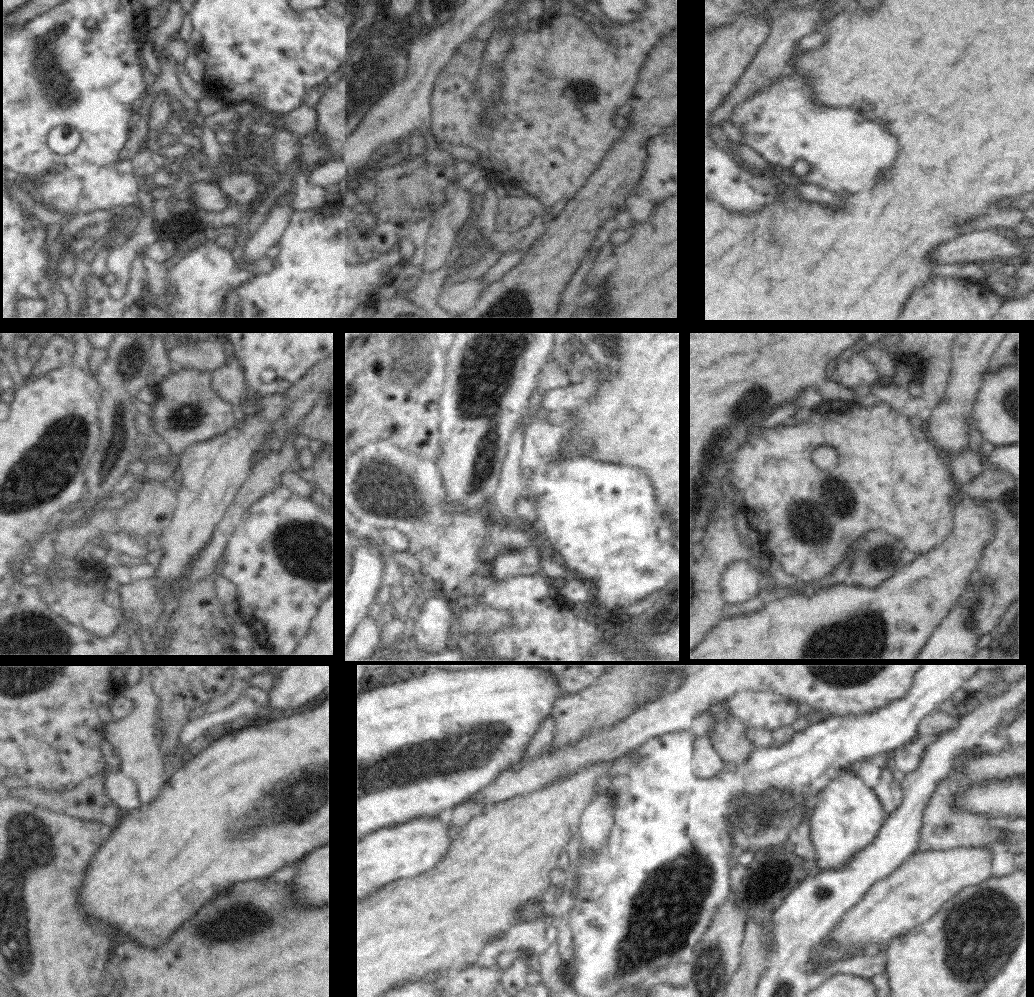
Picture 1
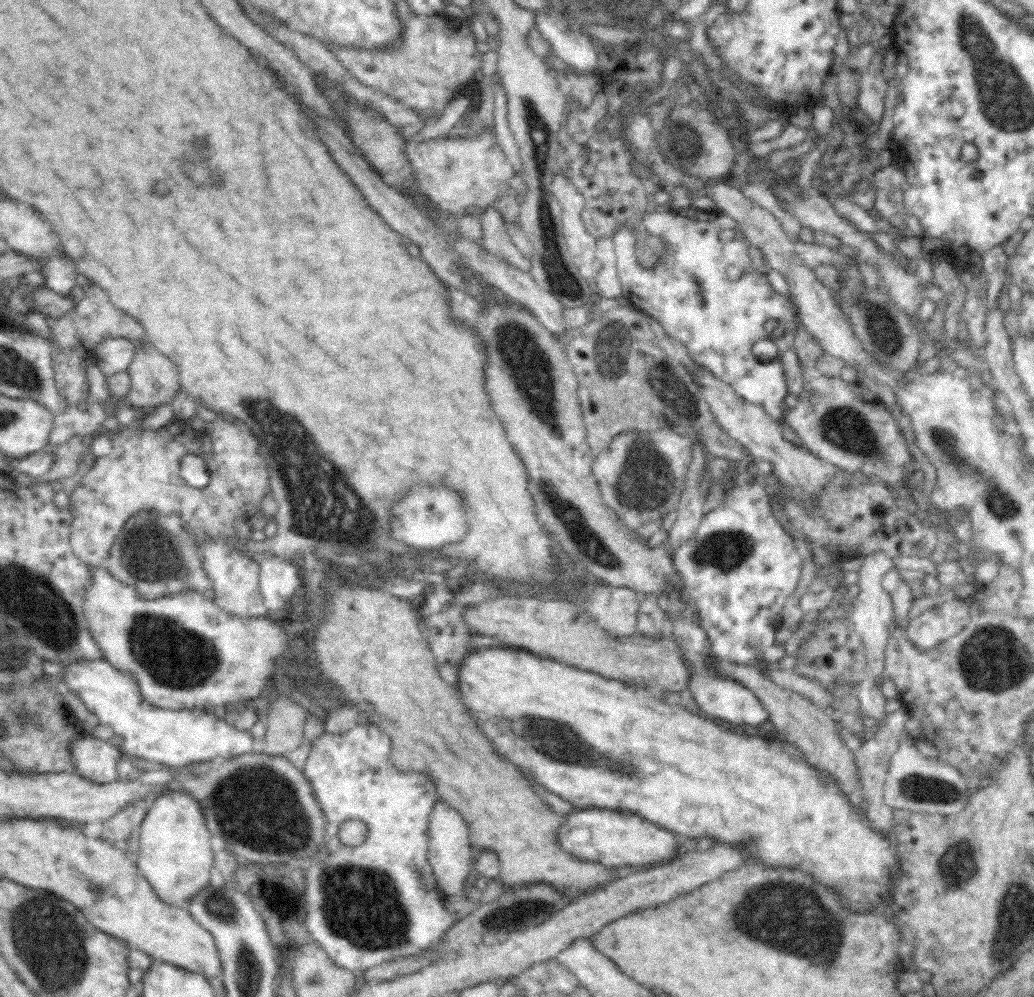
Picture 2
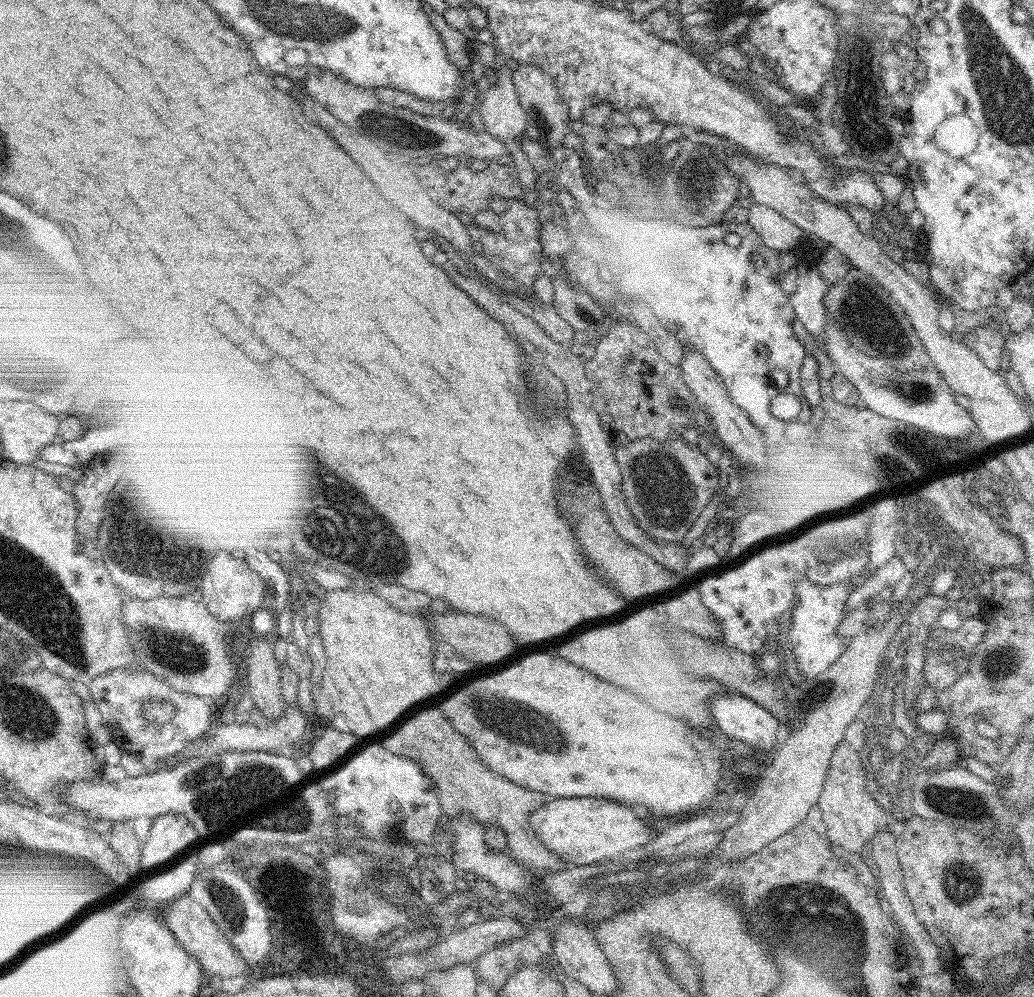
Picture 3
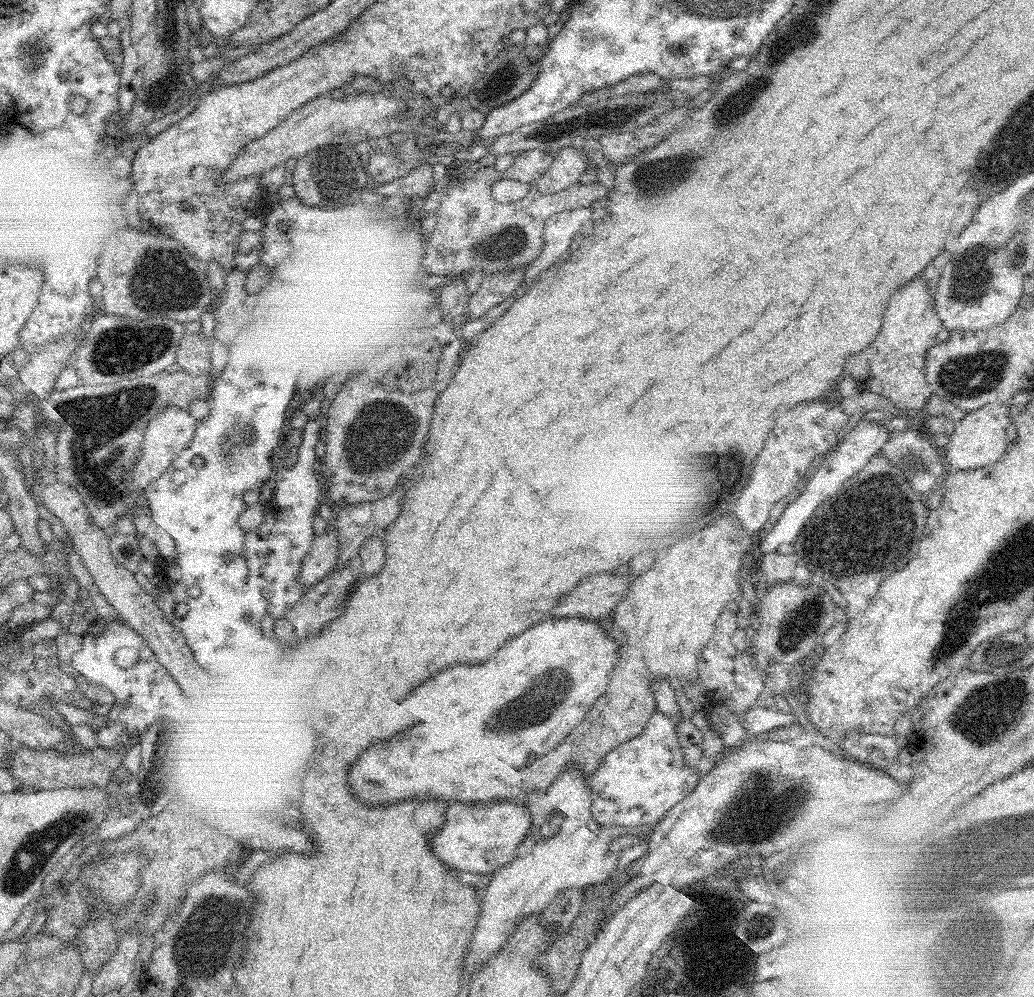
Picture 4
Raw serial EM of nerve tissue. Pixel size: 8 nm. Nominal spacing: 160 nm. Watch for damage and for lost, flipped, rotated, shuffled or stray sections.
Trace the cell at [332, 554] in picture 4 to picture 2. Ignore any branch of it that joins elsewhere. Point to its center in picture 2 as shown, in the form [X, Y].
[688, 512]

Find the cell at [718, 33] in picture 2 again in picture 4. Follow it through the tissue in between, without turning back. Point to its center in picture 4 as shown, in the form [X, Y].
[223, 0]

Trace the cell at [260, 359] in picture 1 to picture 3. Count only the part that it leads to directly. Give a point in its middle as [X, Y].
[691, 281]

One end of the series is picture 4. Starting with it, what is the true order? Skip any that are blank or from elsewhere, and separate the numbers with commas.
4, 3, 2, 1

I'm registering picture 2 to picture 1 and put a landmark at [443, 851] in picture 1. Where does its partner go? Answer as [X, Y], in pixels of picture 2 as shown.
[602, 852]

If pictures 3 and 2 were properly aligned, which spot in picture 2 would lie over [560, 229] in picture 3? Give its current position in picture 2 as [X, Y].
[550, 213]

